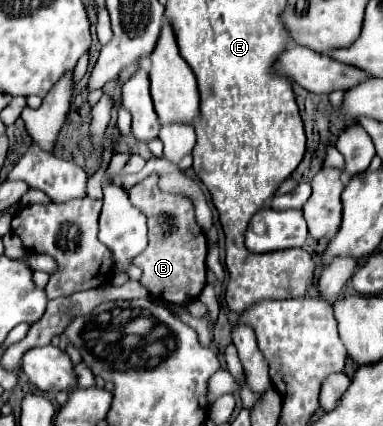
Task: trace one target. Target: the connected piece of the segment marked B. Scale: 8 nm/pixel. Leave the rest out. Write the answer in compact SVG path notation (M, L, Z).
M151 175L133 185L129 189L129 199L147 215L149 225L149 245L133 261L143 269L141 285L151 293L151 297L169 305L187 305L189 301L195 301L205 287L207 239L195 219L193 201L185 195L163 191L159 187L159 175Z

